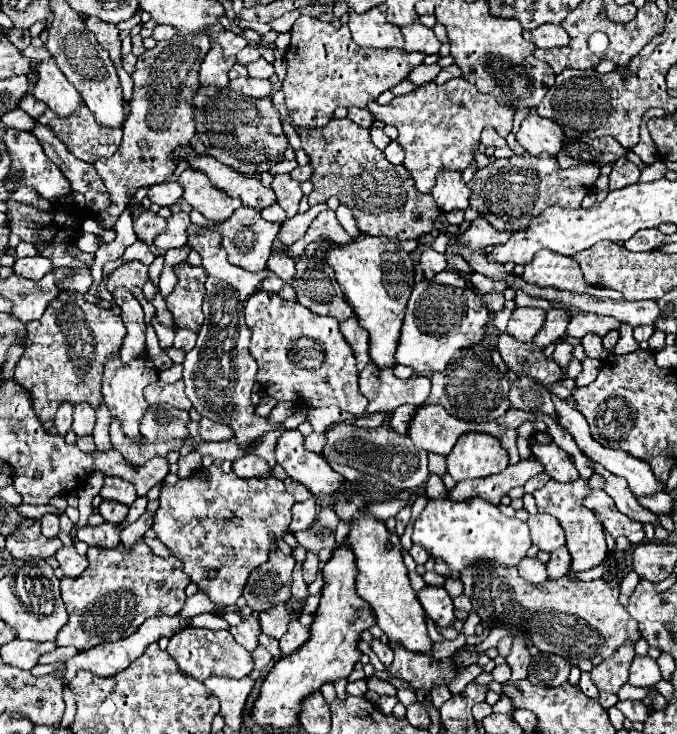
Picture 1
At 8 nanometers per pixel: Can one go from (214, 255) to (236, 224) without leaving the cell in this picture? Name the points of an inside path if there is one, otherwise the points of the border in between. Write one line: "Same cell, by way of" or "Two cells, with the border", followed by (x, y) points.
Two cells, with the border (213, 229), (221, 233), (221, 247), (226, 251), (228, 260), (232, 264), (235, 264), (240, 268), (250, 270), (250, 272), (259, 272), (267, 267)

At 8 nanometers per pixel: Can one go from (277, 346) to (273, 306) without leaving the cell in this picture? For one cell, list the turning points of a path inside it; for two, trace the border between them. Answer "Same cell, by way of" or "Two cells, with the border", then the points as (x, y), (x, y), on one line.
Same cell, by way of (273, 319)

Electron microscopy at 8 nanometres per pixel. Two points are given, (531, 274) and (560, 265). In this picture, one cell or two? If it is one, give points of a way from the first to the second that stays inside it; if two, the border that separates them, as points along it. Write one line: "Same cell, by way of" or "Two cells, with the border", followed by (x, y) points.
Same cell, by way of (554, 272)

